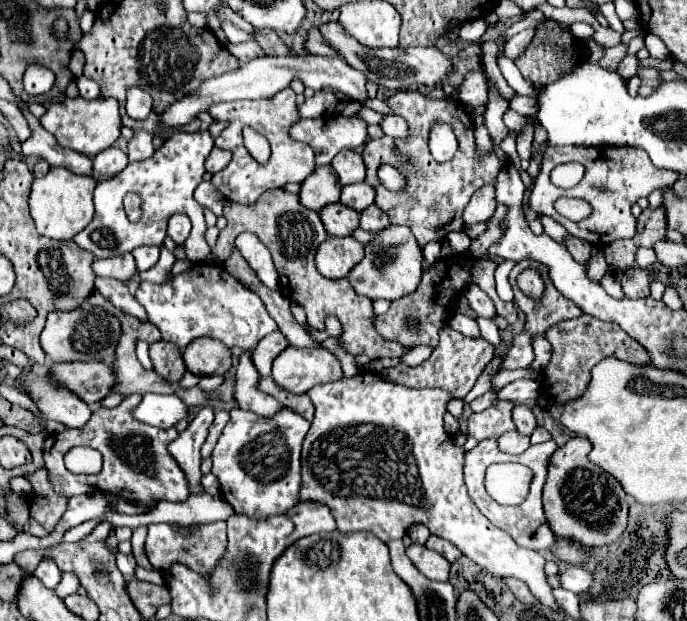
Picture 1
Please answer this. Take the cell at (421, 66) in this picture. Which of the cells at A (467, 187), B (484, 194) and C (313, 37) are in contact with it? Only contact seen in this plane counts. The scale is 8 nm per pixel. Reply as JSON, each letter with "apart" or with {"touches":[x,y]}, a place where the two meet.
{"A":{"touches":[404,89]},"B":"apart","C":{"touches":[326,41]}}

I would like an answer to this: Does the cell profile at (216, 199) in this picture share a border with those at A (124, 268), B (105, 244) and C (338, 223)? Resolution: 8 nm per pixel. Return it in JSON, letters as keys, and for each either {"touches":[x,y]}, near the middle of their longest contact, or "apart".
{"A":"apart","B":{"touches":[195,198]},"C":"apart"}

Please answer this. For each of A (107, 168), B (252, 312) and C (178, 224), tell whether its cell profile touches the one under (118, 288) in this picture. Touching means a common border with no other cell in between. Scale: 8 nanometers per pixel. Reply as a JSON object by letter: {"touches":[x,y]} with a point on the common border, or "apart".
{"A":"apart","B":{"touches":[141,305]},"C":"apart"}

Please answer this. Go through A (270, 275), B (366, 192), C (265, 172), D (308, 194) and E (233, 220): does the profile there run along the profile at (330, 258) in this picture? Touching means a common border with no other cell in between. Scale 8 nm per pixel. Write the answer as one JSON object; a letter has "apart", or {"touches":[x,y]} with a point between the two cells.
{"A":"apart","B":"apart","C":"apart","D":"apart","E":{"touches":[316,267]}}

